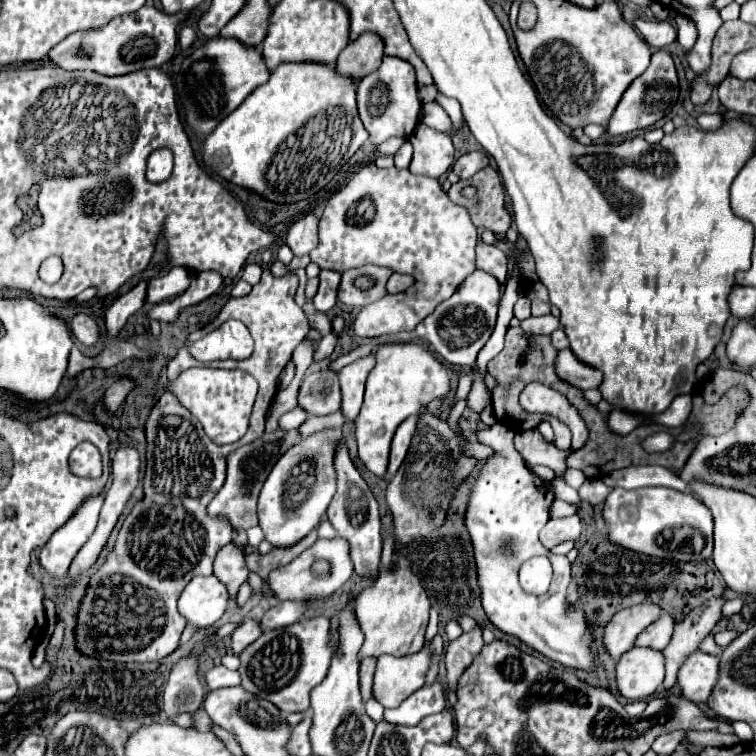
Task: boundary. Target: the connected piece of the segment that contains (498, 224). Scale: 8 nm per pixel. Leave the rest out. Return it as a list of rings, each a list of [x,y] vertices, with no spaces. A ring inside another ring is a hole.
[[[494,167],[480,169],[472,179],[458,181],[447,192],[449,199],[458,205],[462,205],[470,211],[472,223],[480,230],[490,230],[492,233],[504,235],[510,229],[512,217],[504,207],[504,187],[498,171]],[[472,185],[478,189],[480,203],[474,205],[472,201],[460,197],[462,187]]]

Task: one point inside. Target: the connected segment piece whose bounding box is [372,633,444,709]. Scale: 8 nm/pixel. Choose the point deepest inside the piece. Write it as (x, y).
(396, 678)

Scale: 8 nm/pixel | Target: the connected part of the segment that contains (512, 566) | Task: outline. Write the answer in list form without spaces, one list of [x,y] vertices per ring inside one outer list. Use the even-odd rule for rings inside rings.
[[[502,423],[478,431],[478,439],[484,445],[496,449],[496,457],[490,457],[482,467],[480,479],[472,487],[472,499],[466,511],[466,527],[472,535],[476,551],[476,567],[480,575],[482,607],[502,633],[520,639],[530,649],[542,653],[550,661],[558,661],[564,667],[592,673],[602,667],[594,643],[594,625],[586,617],[580,605],[568,605],[568,559],[552,555],[538,541],[540,529],[548,523],[548,509],[554,501],[552,487],[546,487],[542,479],[526,469],[522,455],[516,451],[512,439],[514,431]],[[546,555],[554,565],[554,579],[546,595],[528,595],[518,583],[520,565],[534,557]]]

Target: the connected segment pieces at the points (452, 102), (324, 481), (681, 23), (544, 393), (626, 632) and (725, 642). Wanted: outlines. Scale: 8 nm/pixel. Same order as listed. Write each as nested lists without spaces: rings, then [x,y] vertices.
[[[438,94],[435,100],[442,105],[443,109],[448,113],[452,120],[454,129],[456,131],[464,131],[466,129],[466,121],[464,121],[461,106],[458,101],[452,98],[448,98],[444,95]]]
[[[324,429],[302,439],[284,453],[270,471],[258,497],[258,519],[264,537],[274,547],[292,547],[320,525],[320,519],[336,493],[332,447],[336,447],[336,439],[340,439],[340,435],[340,429]]]
[[[678,15],[674,21],[678,25],[678,43],[680,43],[680,47],[684,51],[690,51],[694,47],[694,43],[696,43],[696,27],[694,27],[694,23],[684,15]]]
[[[536,383],[536,395],[534,395],[534,409],[536,413],[548,413],[558,417],[558,421],[562,421],[570,431],[572,431],[572,445],[570,449],[576,451],[586,443],[588,431],[584,421],[580,419],[578,411],[556,391],[552,391],[552,387],[544,387],[542,383]]]
[[[638,603],[618,611],[604,633],[604,645],[608,653],[618,659],[636,645],[638,635],[662,615],[662,607],[656,603]]]
[[[722,629],[722,631],[718,631],[718,633],[714,635],[714,641],[716,641],[718,645],[722,645],[722,647],[728,647],[738,635],[740,635],[740,633],[738,633],[736,629]]]

